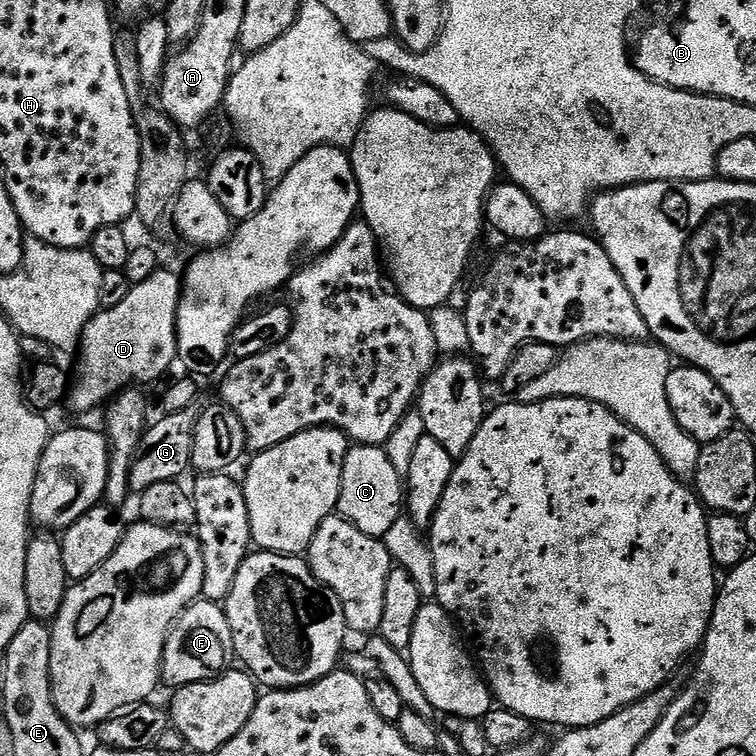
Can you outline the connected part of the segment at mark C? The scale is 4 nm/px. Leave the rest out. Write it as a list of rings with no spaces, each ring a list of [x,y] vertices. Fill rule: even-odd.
[[[356,444],[349,447],[342,466],[339,515],[349,520],[362,534],[382,538],[406,512],[406,484],[394,468],[383,447]]]

